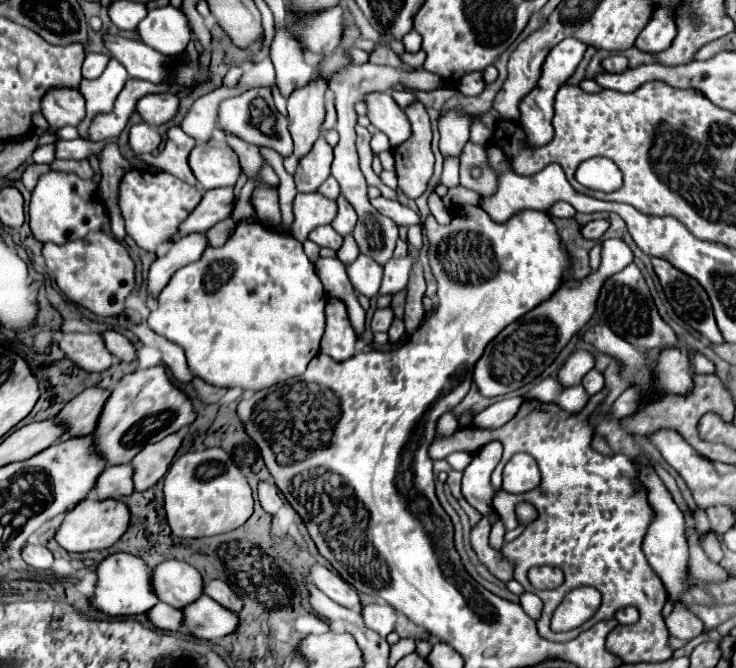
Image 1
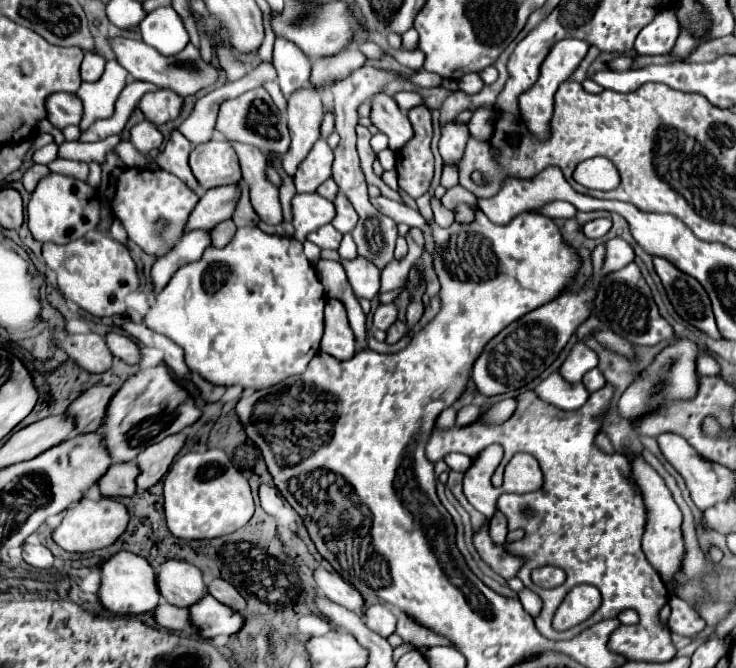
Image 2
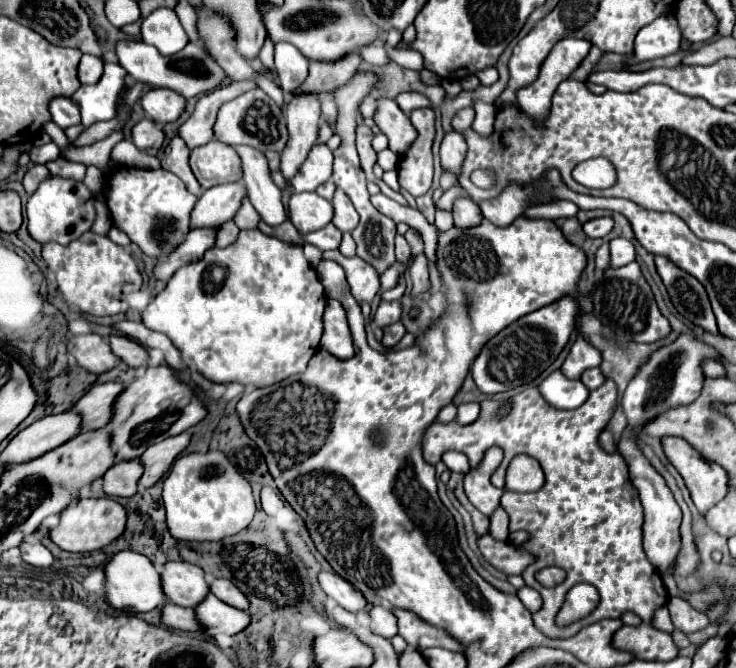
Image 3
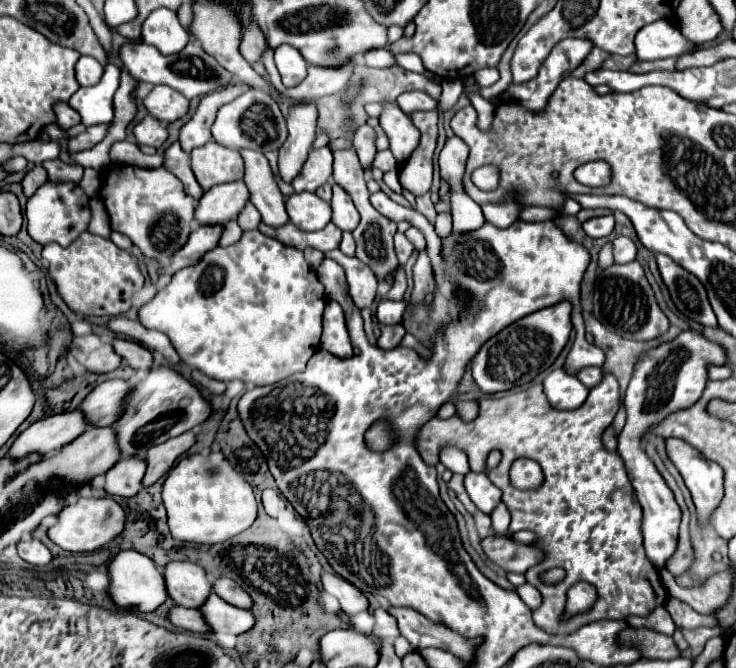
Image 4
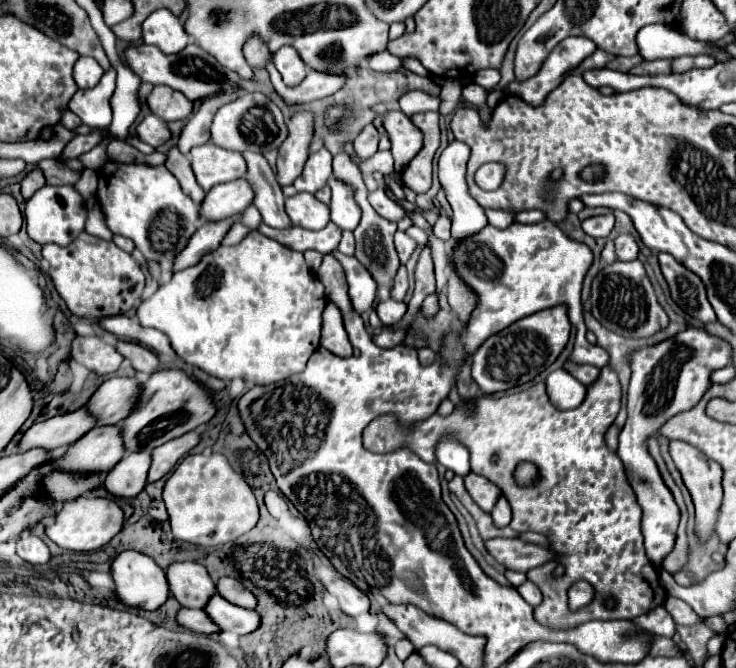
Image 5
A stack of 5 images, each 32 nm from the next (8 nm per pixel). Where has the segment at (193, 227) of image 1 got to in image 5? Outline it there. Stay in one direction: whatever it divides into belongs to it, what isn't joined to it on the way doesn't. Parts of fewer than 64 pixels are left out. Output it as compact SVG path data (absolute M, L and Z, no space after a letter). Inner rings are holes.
M244 178L232 180L228 184L220 184L212 188L204 196L198 212L200 212L200 218L208 222L236 218L238 214L242 214L246 206L252 204L252 198L254 198L252 188Z

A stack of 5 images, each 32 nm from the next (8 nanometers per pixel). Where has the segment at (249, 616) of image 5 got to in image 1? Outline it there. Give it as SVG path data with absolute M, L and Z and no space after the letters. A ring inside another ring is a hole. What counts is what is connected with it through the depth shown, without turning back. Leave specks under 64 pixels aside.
M200 596L200 600L188 604L188 608L182 608L184 612L184 630L196 638L212 642L216 638L222 638L236 630L238 616L220 604L216 604L208 596Z

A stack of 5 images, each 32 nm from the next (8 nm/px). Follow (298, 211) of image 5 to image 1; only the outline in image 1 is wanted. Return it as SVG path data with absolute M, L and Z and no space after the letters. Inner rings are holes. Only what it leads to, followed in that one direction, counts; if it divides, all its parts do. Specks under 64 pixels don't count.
M320 192L298 194L294 200L294 224L292 236L300 242L308 238L308 234L324 224L330 224L336 218L336 200L324 198Z

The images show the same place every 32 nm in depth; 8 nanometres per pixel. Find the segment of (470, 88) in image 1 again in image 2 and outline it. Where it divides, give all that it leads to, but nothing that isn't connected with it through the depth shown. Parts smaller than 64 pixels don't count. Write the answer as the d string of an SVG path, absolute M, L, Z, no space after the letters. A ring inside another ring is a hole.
M470 73L458 81L459 90L469 95L478 93L483 88L483 81L478 73Z

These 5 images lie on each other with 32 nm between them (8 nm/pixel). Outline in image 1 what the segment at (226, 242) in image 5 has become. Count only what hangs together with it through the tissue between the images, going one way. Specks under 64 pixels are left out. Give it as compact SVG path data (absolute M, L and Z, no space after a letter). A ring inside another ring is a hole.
M224 218L220 220L218 224L214 224L208 232L206 232L206 238L208 238L208 244L210 246L222 246L234 232L236 228L236 222L232 218Z

